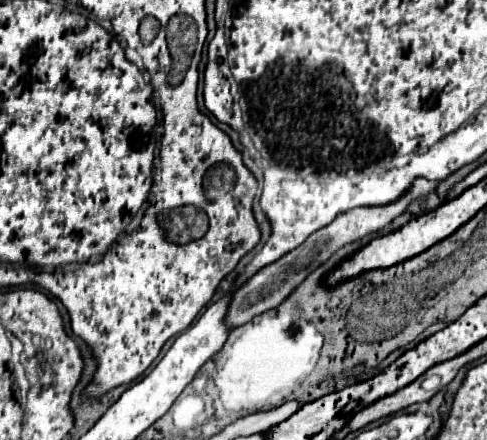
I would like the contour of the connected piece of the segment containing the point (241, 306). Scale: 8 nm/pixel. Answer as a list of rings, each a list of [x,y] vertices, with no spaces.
[[[417,177],[413,181],[413,185],[397,201],[393,201],[389,205],[381,205],[381,207],[357,207],[357,209],[339,213],[329,225],[325,225],[325,227],[317,229],[315,233],[311,233],[305,239],[305,243],[301,243],[299,247],[295,247],[289,253],[285,253],[279,261],[265,265],[249,281],[245,281],[233,293],[233,299],[229,303],[229,307],[227,307],[225,323],[229,325],[229,329],[235,329],[235,327],[245,325],[253,317],[257,317],[257,315],[261,315],[261,313],[265,313],[269,309],[275,309],[277,305],[281,305],[281,301],[285,301],[309,277],[309,273],[313,273],[319,265],[323,265],[335,251],[339,251],[347,243],[359,241],[365,235],[371,235],[371,233],[387,227],[395,217],[399,217],[399,215],[403,215],[407,211],[407,207],[413,203],[413,199],[427,197],[427,195],[435,193],[437,187],[439,187],[439,181],[429,181],[425,177]]]

